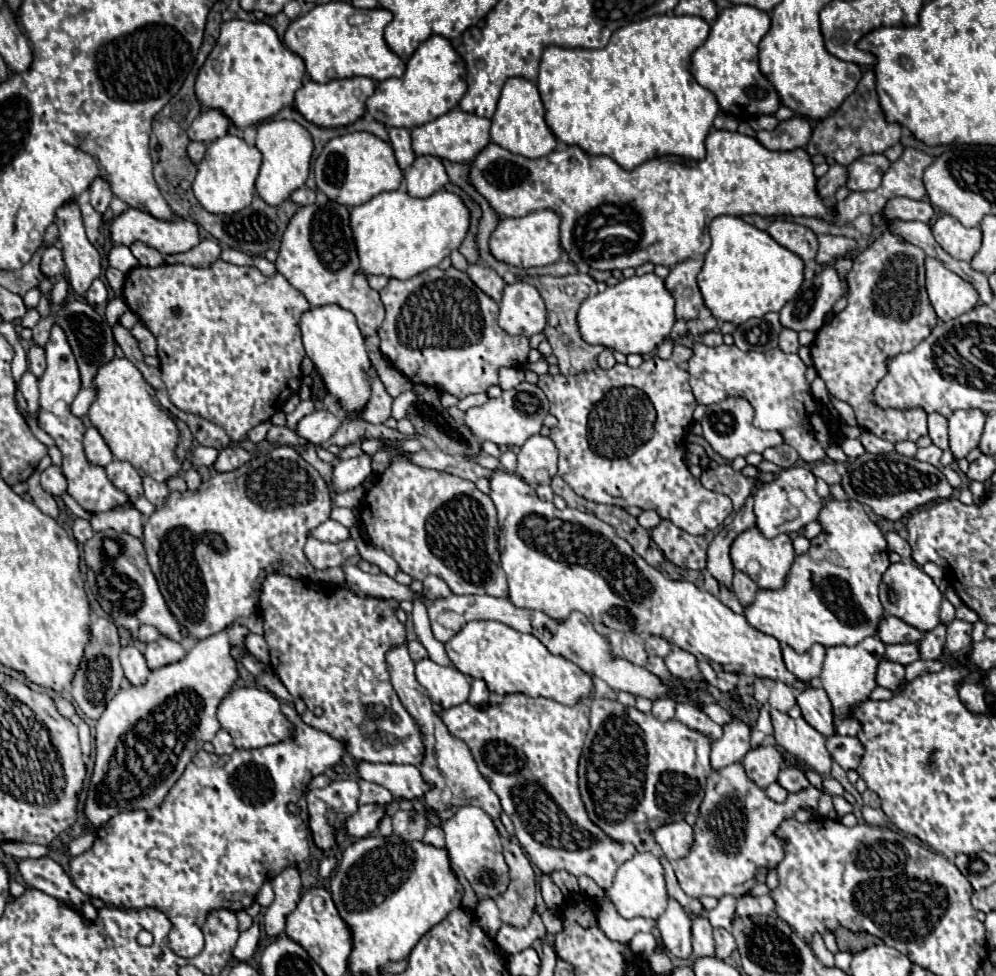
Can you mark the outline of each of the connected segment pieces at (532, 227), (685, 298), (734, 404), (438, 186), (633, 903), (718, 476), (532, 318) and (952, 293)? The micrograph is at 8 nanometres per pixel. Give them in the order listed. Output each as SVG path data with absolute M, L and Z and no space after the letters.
M550 210L530 212L522 218L500 218L496 230L490 234L490 252L496 260L516 266L516 268L534 268L554 264L564 256L560 248L560 216Z
M684 260L676 264L668 278L664 280L666 290L676 300L676 318L678 320L692 320L698 316L698 310L704 306L702 294L696 284L696 276L702 268L702 260Z
M726 398L720 404L712 404L706 408L706 416L700 420L704 428L704 438L706 442L726 460L734 460L736 456L748 456L752 452L764 452L766 448L782 444L782 434L780 432L770 432L770 430L760 430L752 424L754 420L754 408L750 406L748 400L744 398Z
M418 156L406 170L404 178L408 184L408 194L418 198L432 196L448 184L446 170L436 156Z
M644 852L644 854L636 854L628 862L624 862L616 872L612 888L606 890L606 896L614 902L616 910L624 918L634 918L634 916L658 918L666 910L666 900L668 900L664 868L662 868L660 856L656 856L652 852Z
M732 466L708 468L702 472L700 482L708 490L726 494L734 502L734 512L740 510L740 506L746 502L752 488L756 486L756 478L746 478L742 472L734 470Z
M526 282L506 286L498 324L508 334L522 334L528 338L542 332L546 326L546 306L538 290Z
M926 258L926 292L938 320L942 322L958 318L978 302L974 286L934 258Z

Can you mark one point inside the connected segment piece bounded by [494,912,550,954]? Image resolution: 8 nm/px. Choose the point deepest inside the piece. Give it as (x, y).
(511, 940)

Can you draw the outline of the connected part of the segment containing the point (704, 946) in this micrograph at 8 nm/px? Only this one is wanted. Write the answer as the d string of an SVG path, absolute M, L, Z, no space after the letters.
M704 916L692 918L692 936L694 936L694 956L716 956L712 926Z

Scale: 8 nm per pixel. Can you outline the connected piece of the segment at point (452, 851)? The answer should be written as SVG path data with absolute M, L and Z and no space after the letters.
M462 806L450 820L446 820L442 830L446 836L446 852L450 856L452 866L464 872L476 896L480 900L486 900L486 898L494 900L502 896L502 892L506 892L510 884L510 876L502 856L502 840L492 818L476 806Z

